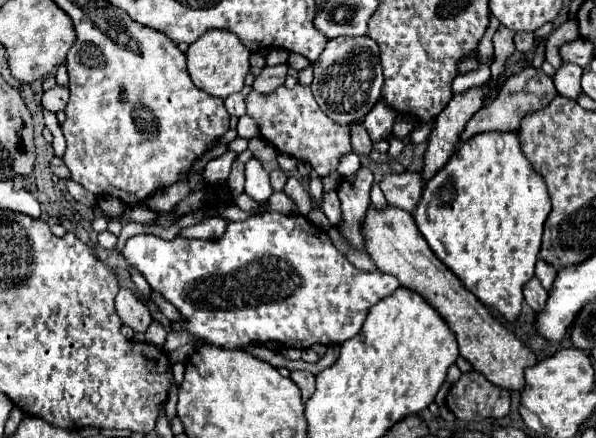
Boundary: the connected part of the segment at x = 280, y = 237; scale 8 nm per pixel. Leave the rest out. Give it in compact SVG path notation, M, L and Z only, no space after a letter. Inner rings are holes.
M266 212L266 214L260 214L260 216L252 216L246 222L228 222L226 232L220 238L216 238L216 240L194 240L194 238L186 240L186 238L178 236L178 238L166 242L166 240L162 240L158 236L152 236L152 234L138 234L138 236L128 238L126 246L122 248L122 256L124 256L124 260L132 268L136 268L146 278L146 282L150 284L152 290L160 292L168 302L172 302L180 310L180 314L184 316L184 322L174 322L172 324L174 330L188 330L196 338L200 338L200 340L204 340L204 342L208 342L212 346L224 346L224 348L240 348L242 344L280 342L284 346L304 350L304 348L310 348L312 344L326 344L326 346L330 346L330 344L342 344L342 342L346 342L348 338L352 338L352 336L356 336L360 332L362 322L364 322L368 310L376 302L380 302L384 296L392 294L400 286L398 278L394 278L390 274L384 274L380 270L376 270L376 272L362 272L362 270L354 268L350 264L350 260L346 258L346 254L340 252L334 246L332 238L324 230L314 228L312 224L308 224L304 220L304 216L300 216L300 214L296 214L296 216L284 216L284 214L278 214L278 212Z

